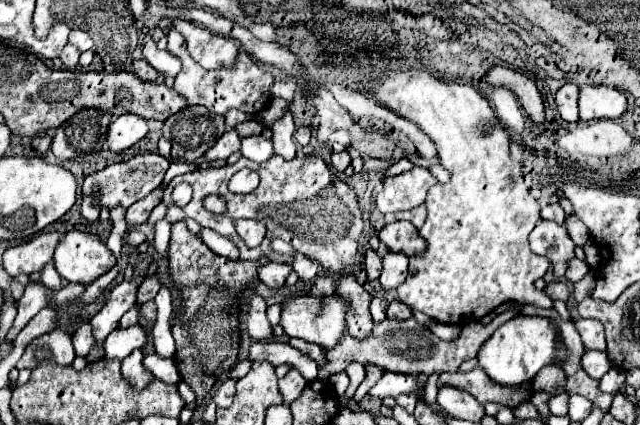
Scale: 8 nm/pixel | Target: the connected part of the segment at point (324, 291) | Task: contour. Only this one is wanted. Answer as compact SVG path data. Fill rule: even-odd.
M321 275L313 281L309 295L331 295L335 291L335 277L331 275Z

